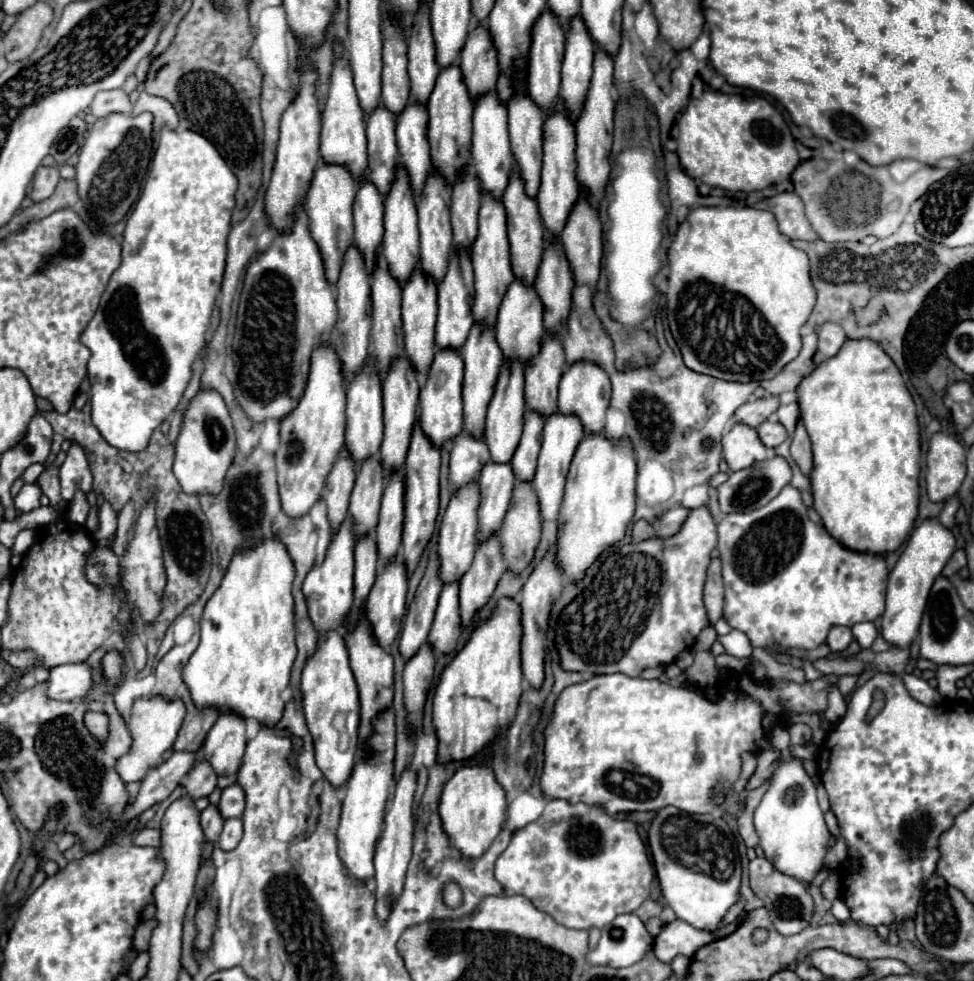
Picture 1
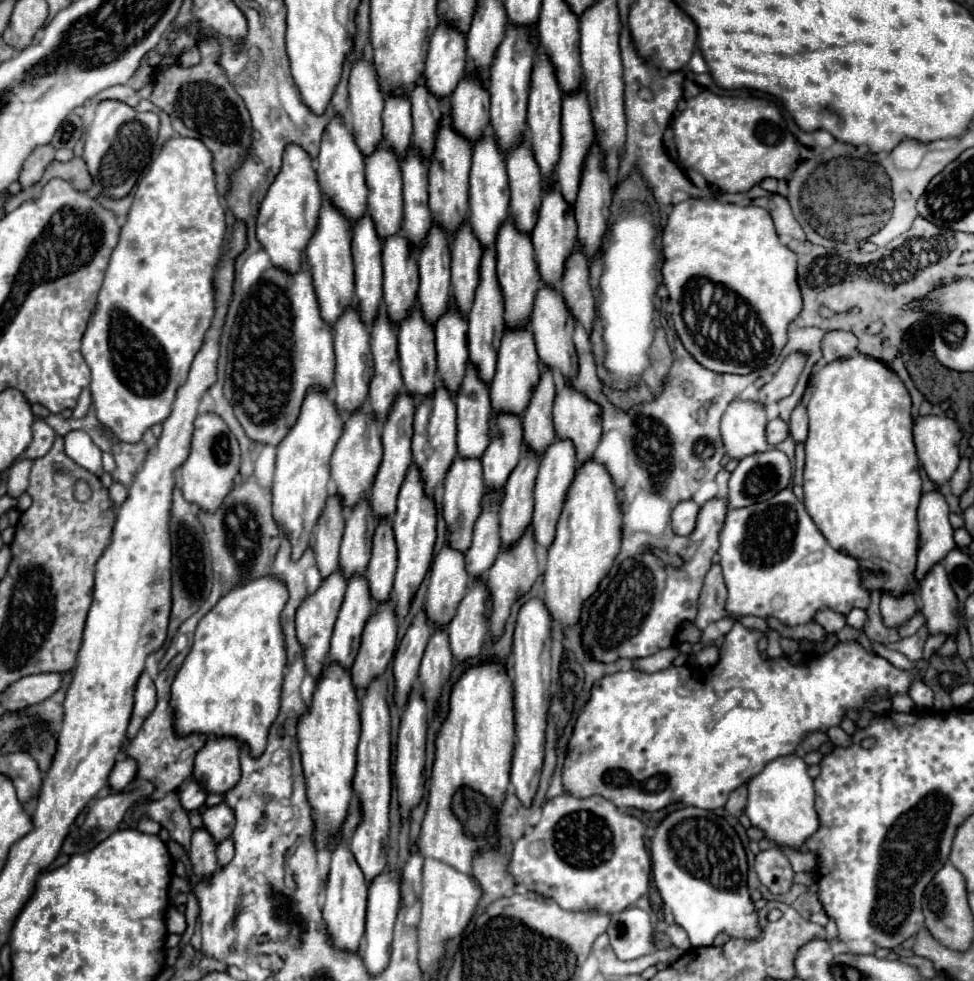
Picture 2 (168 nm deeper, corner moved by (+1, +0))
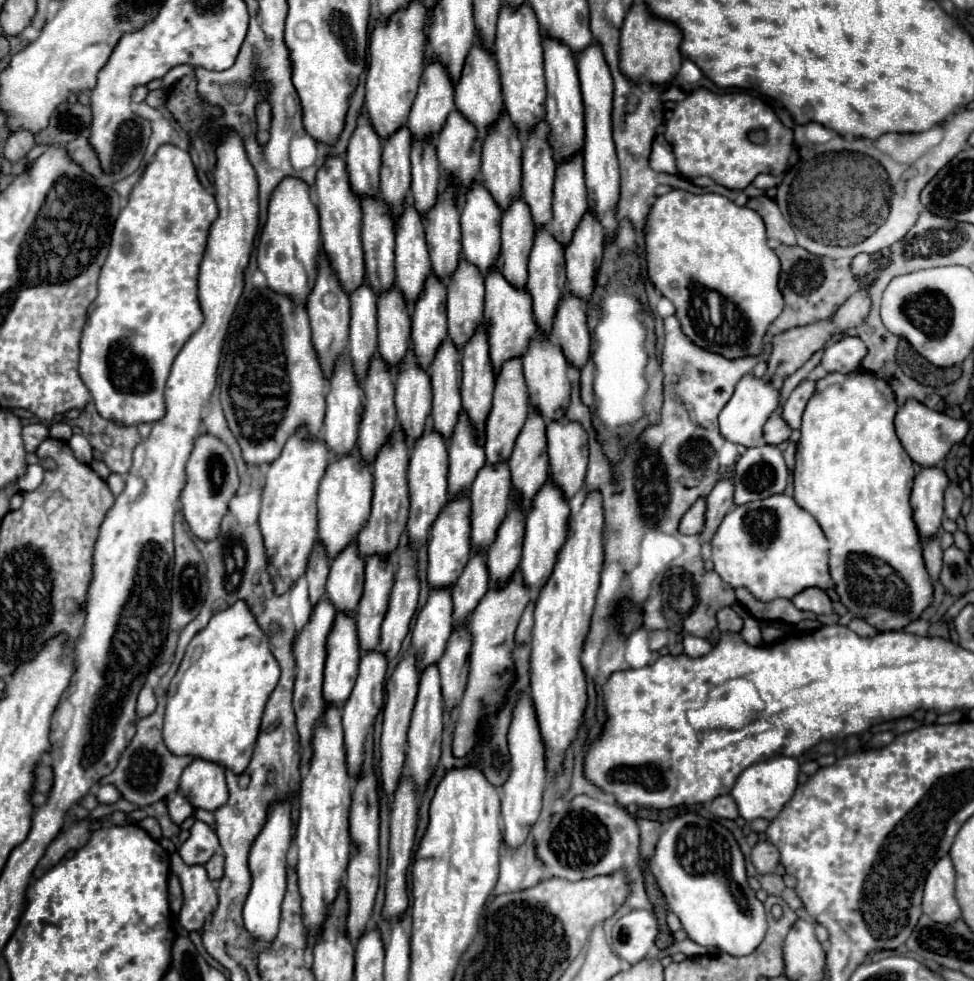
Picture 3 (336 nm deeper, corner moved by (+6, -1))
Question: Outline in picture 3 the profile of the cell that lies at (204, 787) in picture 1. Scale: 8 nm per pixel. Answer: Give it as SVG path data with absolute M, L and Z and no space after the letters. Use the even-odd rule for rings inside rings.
M172 793L168 799L166 799L166 805L168 805L168 811L170 811L170 817L176 825L180 825L186 817L190 817L194 813L194 807L192 803L182 795L182 793Z

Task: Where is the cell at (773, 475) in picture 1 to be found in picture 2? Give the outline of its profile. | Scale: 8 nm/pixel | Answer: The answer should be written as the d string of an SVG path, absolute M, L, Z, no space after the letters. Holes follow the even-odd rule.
M773 448L767 452L749 454L749 456L741 458L739 466L731 472L729 496L727 496L729 508L743 508L743 506L749 506L755 502L771 500L779 490L787 488L789 482L791 482L791 464L789 464L789 458L781 450Z

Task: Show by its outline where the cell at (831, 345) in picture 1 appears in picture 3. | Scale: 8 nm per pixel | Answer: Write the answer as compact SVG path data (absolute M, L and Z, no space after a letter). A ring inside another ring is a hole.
M842 337L840 341L832 343L830 347L824 349L822 357L822 367L828 373L850 373L860 369L862 357L868 353L866 345L858 337Z

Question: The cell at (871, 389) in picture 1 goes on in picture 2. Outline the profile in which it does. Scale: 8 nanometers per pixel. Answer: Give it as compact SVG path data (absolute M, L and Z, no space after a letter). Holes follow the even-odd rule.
M855 354L851 358L831 362L819 370L815 390L813 390L811 400L807 404L807 412L809 412L809 436L805 440L805 474L803 474L803 478L805 478L803 502L805 502L807 514L819 526L821 534L827 538L827 542L831 546L835 546L837 550L843 548L845 554L859 560L859 580L865 590L869 590L869 592L881 590L881 594L889 594L893 598L901 598L909 592L915 592L915 588L917 588L915 562L917 562L917 548L919 548L917 506L919 506L919 498L921 498L921 476L919 476L919 460L915 454L915 444L913 444L913 434L911 434L913 416L911 416L911 396L909 396L907 388L903 386L899 376L887 364L883 364L871 356L865 356L865 354Z

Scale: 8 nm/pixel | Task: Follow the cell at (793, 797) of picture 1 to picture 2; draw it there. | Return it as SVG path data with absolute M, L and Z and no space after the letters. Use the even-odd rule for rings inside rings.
M797 754L771 760L761 774L749 780L747 790L749 796L745 814L749 816L751 824L761 828L765 836L775 844L797 848L819 828L819 818L813 808L813 780L807 774L807 764Z

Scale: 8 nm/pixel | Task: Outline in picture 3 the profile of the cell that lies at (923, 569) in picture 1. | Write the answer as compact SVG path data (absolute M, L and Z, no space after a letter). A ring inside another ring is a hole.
M940 467L922 469L922 473L914 479L910 505L914 511L914 523L922 543L930 541L940 531L944 517L946 485L948 485L948 477Z

